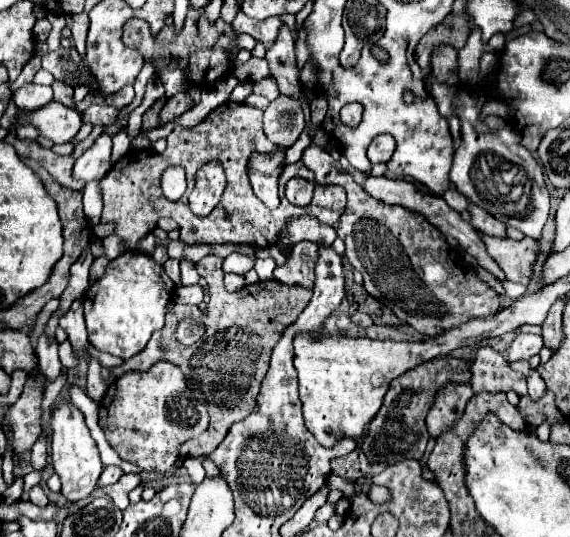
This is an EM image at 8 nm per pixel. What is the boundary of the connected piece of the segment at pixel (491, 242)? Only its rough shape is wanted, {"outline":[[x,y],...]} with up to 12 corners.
{"outline":[[482,235],[488,253],[514,283],[528,285],[538,241]]}

